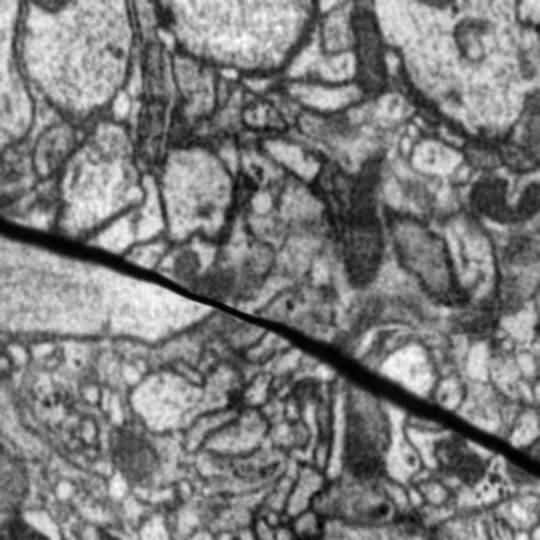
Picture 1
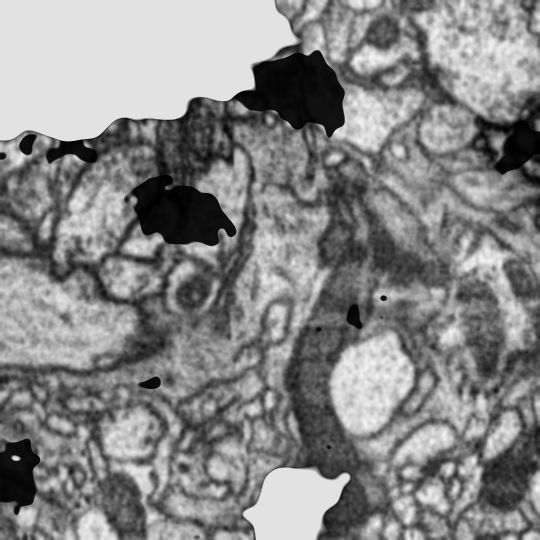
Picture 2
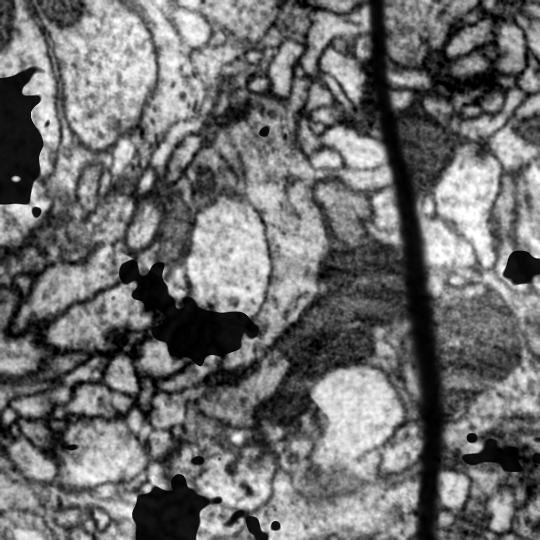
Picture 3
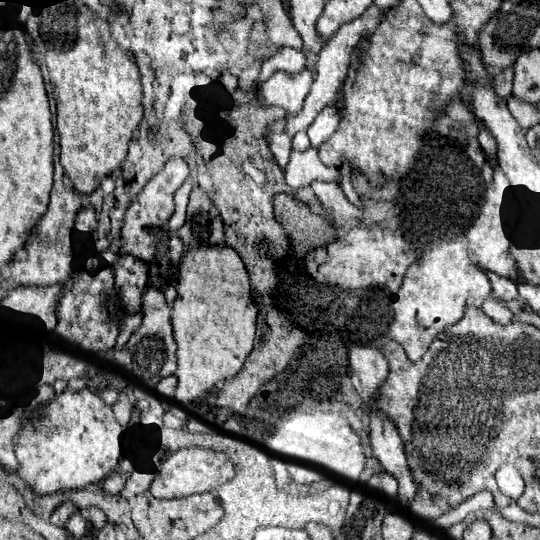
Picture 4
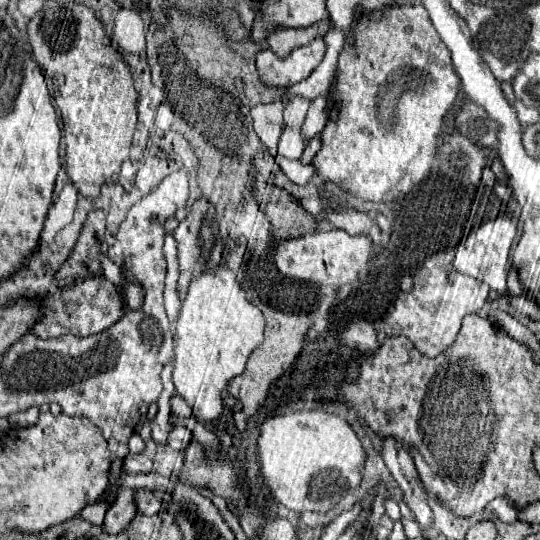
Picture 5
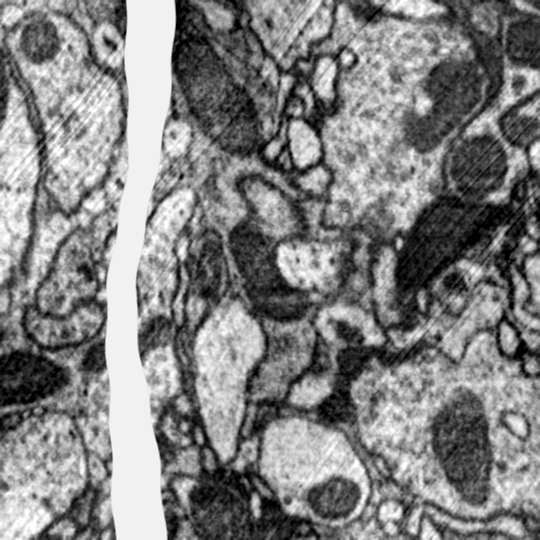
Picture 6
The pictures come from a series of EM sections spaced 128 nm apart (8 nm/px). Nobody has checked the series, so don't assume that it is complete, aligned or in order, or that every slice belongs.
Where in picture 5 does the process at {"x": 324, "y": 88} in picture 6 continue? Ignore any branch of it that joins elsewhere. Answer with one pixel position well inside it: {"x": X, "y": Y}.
{"x": 279, "y": 72}

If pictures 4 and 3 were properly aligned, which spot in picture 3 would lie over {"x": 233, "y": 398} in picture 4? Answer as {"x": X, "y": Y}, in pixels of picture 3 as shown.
{"x": 266, "y": 394}

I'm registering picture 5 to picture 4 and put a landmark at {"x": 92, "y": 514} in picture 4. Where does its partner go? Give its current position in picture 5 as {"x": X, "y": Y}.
{"x": 87, "y": 525}

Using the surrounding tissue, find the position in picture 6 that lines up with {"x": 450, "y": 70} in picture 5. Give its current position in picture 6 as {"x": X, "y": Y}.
{"x": 483, "y": 69}

